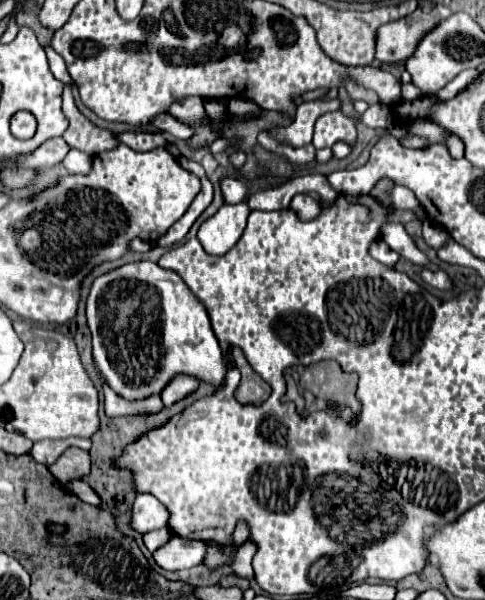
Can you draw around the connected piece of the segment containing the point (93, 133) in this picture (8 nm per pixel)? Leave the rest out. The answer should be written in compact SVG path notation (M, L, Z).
M65 86L65 92L63 92L63 114L69 120L69 128L63 134L69 148L77 148L77 150L81 150L81 152L85 152L89 156L95 156L95 154L119 144L109 130L101 130L101 128L93 126L77 110L69 86Z

